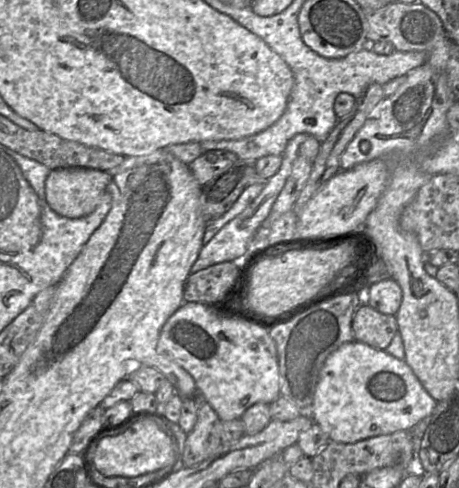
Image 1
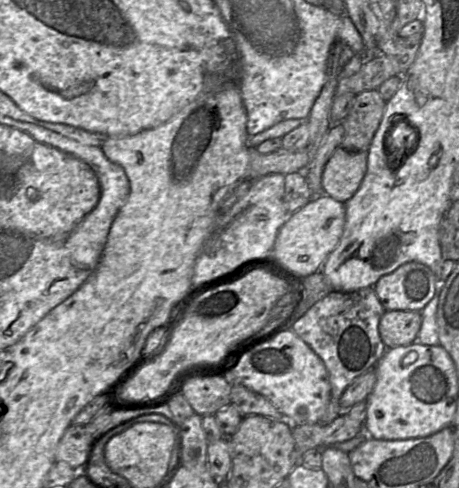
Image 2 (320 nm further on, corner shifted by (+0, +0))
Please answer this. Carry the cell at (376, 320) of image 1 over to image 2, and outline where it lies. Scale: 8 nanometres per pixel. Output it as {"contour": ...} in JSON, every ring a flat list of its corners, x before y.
{"contour":[[385,311,378,331,387,349,410,345,415,342,422,317,418,311]]}

